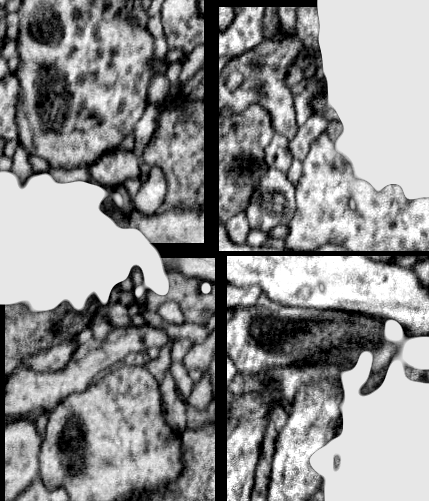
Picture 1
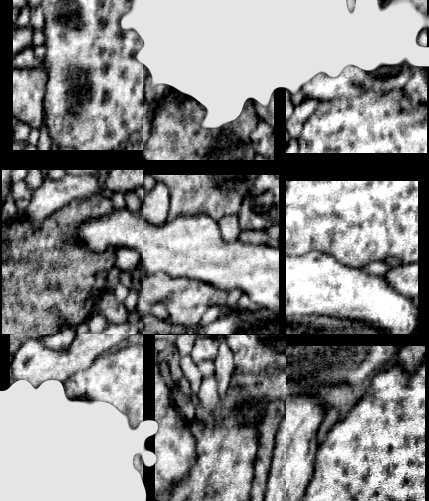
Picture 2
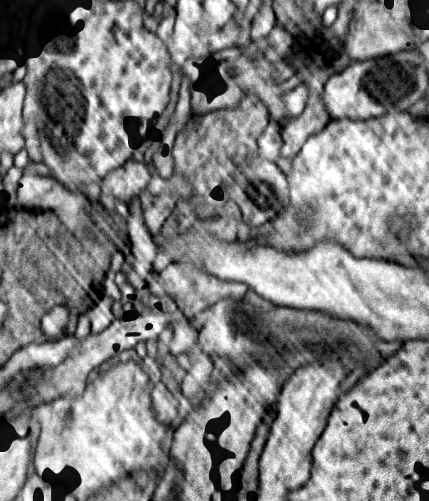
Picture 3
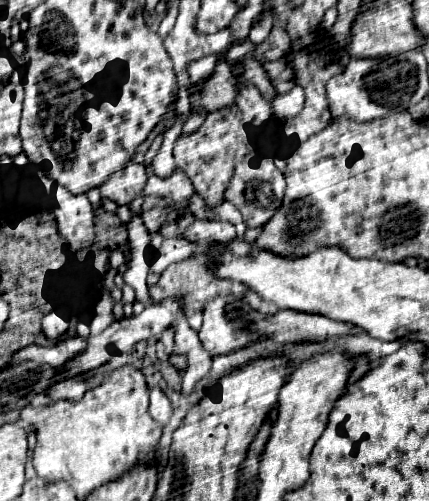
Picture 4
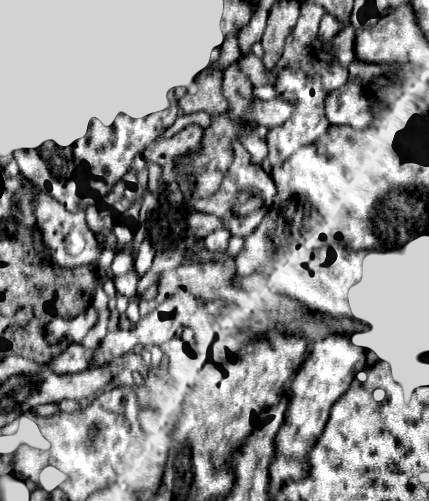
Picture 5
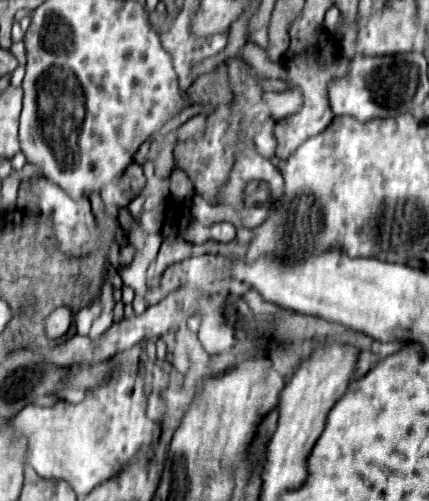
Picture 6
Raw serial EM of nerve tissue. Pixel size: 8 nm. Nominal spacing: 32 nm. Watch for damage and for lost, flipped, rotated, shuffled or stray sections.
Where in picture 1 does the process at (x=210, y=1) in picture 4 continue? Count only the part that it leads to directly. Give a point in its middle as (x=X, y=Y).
(x=224, y=14)

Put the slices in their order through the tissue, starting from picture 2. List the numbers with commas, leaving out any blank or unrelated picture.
2, 1, 3, 4, 6, 5

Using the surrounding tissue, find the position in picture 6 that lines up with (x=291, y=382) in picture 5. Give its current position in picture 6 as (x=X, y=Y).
(x=286, y=390)

